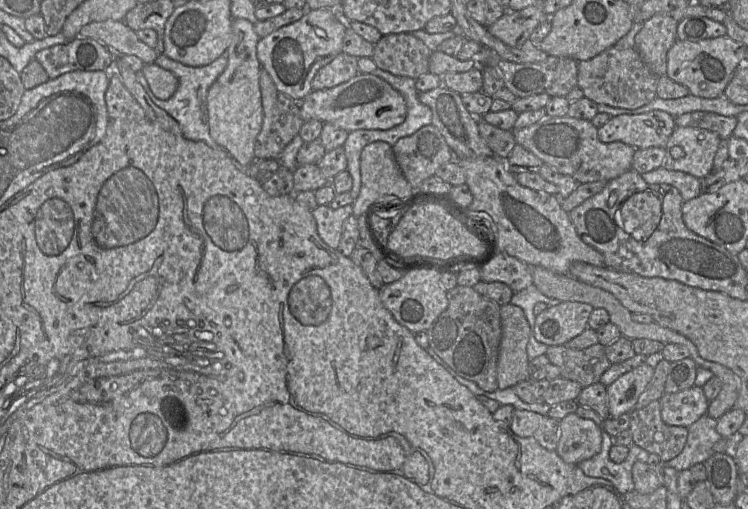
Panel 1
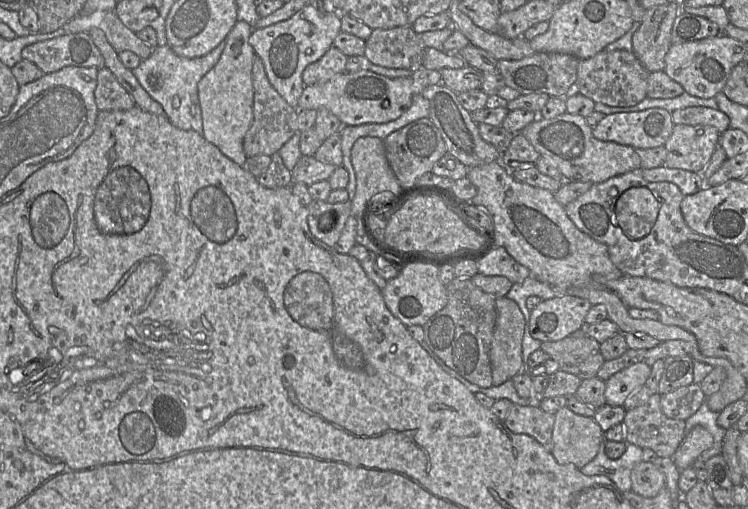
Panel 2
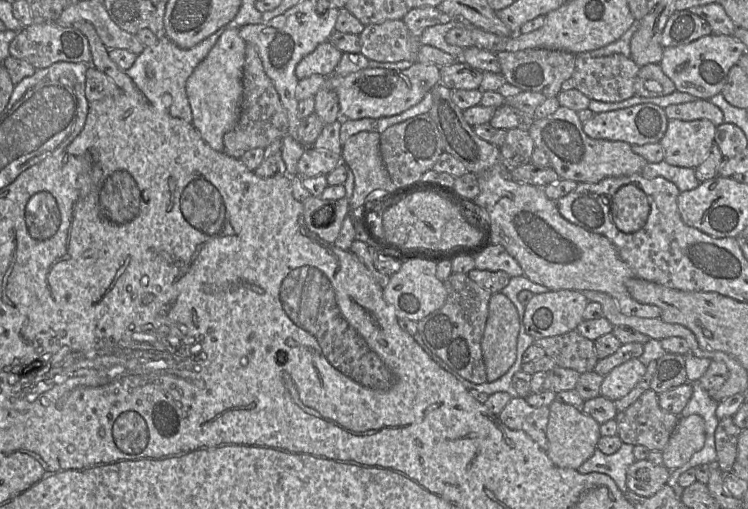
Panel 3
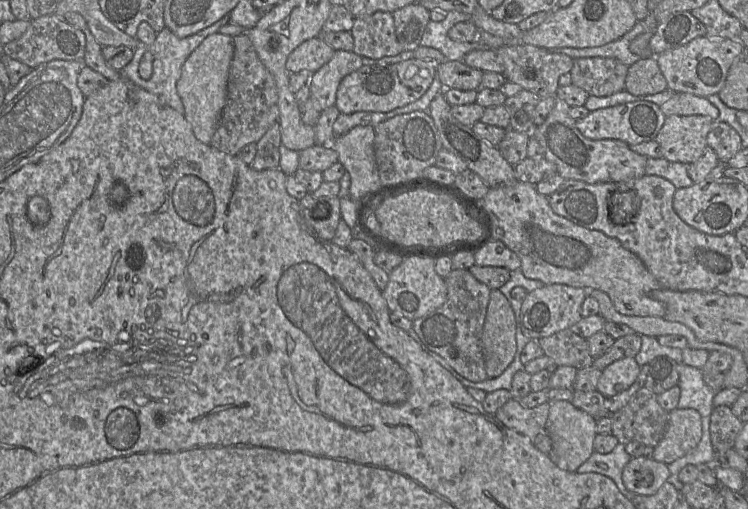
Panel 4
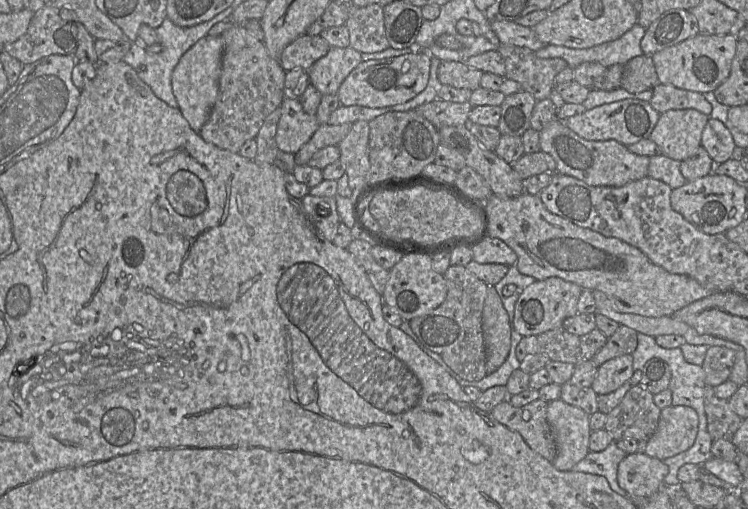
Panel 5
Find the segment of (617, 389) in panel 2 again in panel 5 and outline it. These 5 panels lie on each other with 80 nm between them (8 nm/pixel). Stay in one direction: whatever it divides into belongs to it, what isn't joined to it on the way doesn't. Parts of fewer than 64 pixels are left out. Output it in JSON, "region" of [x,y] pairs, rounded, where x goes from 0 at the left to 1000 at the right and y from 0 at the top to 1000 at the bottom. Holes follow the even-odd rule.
{"region":[[[844,695],[818,703],[799,721],[790,762],[798,776],[814,774],[832,758],[846,733]]]}

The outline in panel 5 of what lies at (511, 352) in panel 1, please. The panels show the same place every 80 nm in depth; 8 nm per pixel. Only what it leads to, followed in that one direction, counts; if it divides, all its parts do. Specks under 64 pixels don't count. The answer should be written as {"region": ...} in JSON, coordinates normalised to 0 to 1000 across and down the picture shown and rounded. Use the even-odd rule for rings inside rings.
{"region":[[[652,562],[644,611],[644,652],[650,690],[650,733],[662,731],[683,684],[683,639],[672,595],[659,562]]]}

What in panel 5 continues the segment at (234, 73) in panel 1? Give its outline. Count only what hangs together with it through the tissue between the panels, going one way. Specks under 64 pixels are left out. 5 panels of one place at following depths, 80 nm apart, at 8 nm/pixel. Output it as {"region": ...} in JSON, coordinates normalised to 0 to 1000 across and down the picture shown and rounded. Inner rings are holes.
{"region":[[[277,69],[243,108],[230,143],[230,177],[237,194],[238,212],[263,261],[277,238],[291,189],[298,96],[294,71]]]}

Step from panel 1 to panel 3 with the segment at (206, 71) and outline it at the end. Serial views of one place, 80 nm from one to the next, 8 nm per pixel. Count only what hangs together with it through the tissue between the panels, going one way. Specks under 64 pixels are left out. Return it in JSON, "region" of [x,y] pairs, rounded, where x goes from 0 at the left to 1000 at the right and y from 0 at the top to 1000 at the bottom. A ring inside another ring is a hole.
{"region":[[[305,51],[293,57],[286,67],[253,96],[241,94],[223,71],[219,71],[211,77],[209,86],[195,90],[190,104],[183,108],[179,126],[167,141],[205,210],[257,244],[258,224],[249,183],[250,157],[265,126],[274,116],[303,53]],[[195,134],[203,134],[203,153],[197,149]],[[221,185],[230,189],[230,206],[227,210],[221,210],[218,204],[217,193]]]}

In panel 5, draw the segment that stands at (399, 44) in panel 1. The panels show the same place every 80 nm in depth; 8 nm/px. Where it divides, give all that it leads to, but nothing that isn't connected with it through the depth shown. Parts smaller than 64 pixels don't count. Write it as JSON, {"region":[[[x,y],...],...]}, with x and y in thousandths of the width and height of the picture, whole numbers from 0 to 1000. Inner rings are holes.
{"region":[[[467,10],[460,51],[467,63],[467,92],[481,106],[509,102],[521,92],[515,67],[512,12]]]}

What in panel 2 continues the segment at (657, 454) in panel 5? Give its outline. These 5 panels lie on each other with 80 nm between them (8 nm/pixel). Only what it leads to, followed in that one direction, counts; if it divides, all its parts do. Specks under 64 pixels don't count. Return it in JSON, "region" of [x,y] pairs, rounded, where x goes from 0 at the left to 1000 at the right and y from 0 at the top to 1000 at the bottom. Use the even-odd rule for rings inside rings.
{"region":[[[932,835],[914,859],[897,902],[908,923],[914,923],[934,904],[937,892],[952,874],[952,855],[940,837]]]}

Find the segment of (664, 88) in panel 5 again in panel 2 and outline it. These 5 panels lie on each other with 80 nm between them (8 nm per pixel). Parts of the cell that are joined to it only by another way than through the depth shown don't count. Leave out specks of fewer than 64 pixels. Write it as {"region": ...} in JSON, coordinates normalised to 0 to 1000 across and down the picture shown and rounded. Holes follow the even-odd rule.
{"region":[[[940,208],[902,216],[897,232],[901,244],[953,248],[961,261],[976,250],[976,234],[968,220]]]}

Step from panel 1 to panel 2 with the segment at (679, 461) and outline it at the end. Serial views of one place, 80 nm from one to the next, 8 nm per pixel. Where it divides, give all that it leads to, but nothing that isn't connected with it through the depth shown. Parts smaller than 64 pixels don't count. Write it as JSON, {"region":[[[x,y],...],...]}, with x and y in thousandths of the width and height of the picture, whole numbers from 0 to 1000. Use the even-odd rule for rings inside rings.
{"region":[[[945,786],[937,796],[929,813],[916,827],[917,855],[926,839],[940,837],[953,859],[953,874],[949,882],[943,884],[934,898],[934,906],[945,906],[956,894],[964,892],[965,868],[971,843],[959,833],[960,811],[952,807],[945,794]]]}

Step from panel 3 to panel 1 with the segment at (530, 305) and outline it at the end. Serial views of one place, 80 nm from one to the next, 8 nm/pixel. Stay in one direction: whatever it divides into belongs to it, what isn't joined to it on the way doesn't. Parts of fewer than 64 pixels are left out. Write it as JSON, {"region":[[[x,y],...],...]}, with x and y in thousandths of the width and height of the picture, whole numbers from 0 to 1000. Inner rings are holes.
{"region":[[[751,591],[717,619],[714,662],[731,680],[754,678],[786,642],[794,605],[785,595]]]}

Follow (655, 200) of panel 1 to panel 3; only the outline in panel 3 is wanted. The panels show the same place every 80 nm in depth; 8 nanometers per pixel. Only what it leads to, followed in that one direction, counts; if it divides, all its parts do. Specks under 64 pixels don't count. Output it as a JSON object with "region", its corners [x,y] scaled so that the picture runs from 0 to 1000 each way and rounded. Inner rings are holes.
{"region":[[[849,363],[829,369],[817,391],[817,426],[834,458],[848,458],[865,436],[869,418],[866,385]]]}

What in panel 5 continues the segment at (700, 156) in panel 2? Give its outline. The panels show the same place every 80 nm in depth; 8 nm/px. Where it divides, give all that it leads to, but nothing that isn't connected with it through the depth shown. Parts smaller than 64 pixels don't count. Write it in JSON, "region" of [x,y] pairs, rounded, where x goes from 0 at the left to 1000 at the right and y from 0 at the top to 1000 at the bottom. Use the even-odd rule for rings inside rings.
{"region":[[[929,214],[894,216],[881,236],[868,267],[884,301],[913,316],[937,287],[937,271],[948,228]]]}

